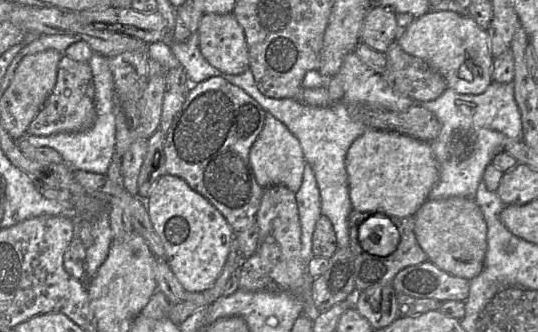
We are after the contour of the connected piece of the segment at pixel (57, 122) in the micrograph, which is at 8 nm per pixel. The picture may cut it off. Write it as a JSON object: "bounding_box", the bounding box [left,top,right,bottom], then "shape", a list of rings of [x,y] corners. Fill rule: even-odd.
{"bounding_box":[27,55,96,136],"shape":[[[62,55],[57,69],[55,87],[39,114],[29,125],[27,134],[47,136],[60,132],[81,132],[96,121],[95,84],[88,62],[80,62]]]}

